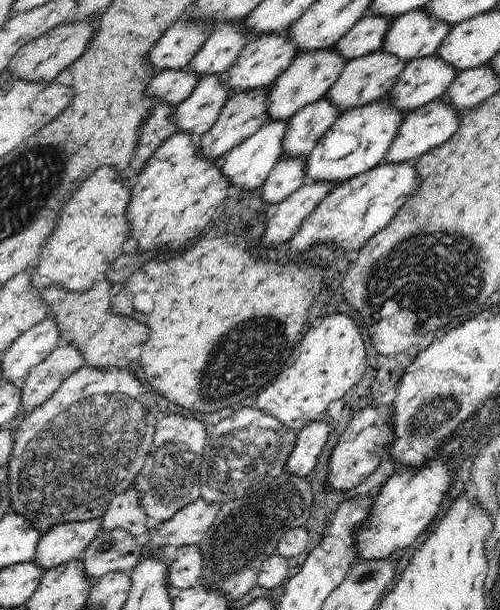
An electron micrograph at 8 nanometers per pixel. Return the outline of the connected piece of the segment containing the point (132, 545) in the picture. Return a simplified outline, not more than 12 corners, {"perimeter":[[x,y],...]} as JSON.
{"perimeter":[[102,529],[81,554],[94,581],[136,568],[145,557],[135,536]]}

